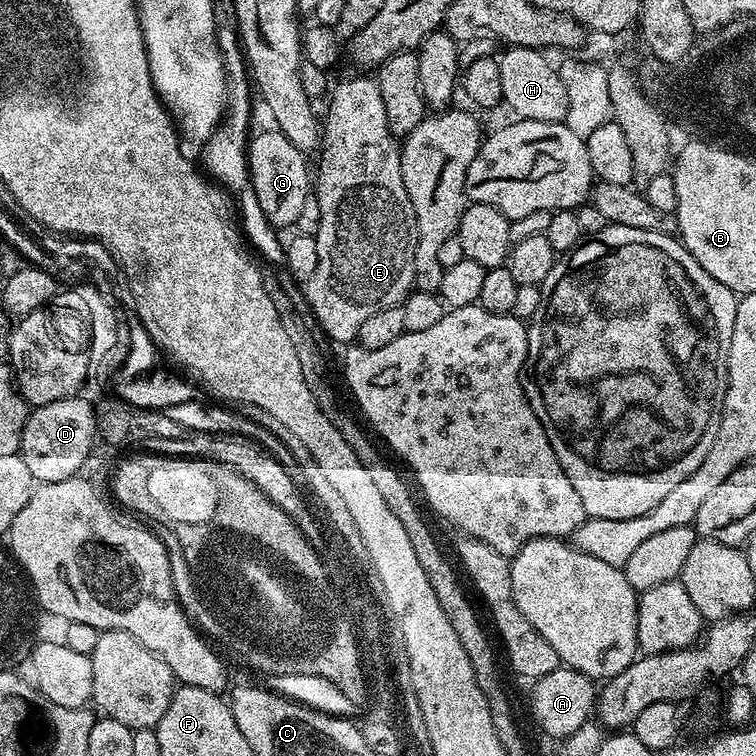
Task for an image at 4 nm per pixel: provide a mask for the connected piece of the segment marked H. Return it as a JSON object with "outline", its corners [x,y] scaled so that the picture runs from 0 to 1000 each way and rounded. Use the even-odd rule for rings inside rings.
{"outline":[[[672,63],[665,73],[660,73],[660,97],[664,102],[664,119],[667,138],[675,143],[684,157],[701,160],[720,160],[745,163],[751,148],[751,124],[743,108],[739,83],[725,75],[729,74],[718,65],[708,63]]]}

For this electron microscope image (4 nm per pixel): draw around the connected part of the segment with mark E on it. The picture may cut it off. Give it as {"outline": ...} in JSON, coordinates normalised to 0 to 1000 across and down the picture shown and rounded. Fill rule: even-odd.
{"outline":[[[471,99],[476,101],[466,101],[438,118],[434,155],[426,159],[426,194],[421,201],[423,229],[415,233],[415,258],[421,278],[426,278],[426,294],[417,312],[421,357],[415,357],[399,381],[407,403],[429,426],[429,433],[442,444],[466,451],[471,450],[484,421],[500,415],[500,410],[516,410],[533,402],[546,385],[550,373],[548,331],[553,315],[548,272],[542,257],[537,257],[537,241],[532,241],[530,192],[511,161],[511,140],[503,116],[491,99]]]}

